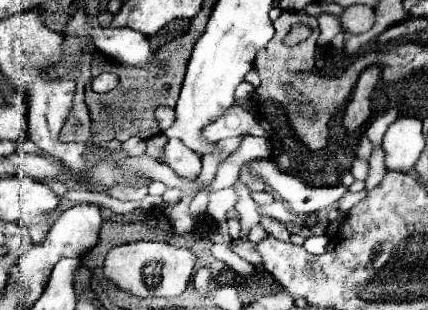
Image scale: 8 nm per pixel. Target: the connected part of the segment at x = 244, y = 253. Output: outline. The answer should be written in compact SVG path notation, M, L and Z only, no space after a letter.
M245 242L238 246L232 246L231 250L253 265L263 268L262 257L255 251L254 246L253 242Z

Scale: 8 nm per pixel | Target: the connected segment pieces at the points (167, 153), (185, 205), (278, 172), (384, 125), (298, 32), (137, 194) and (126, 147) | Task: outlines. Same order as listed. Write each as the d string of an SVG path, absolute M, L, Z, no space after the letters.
M169 138L163 148L163 164L167 164L171 170L175 170L177 176L193 180L201 172L201 158L195 152L189 152L185 144L177 138Z
M194 196L184 197L174 208L169 216L174 229L179 234L185 234L191 231L196 224L196 218L189 213L189 204Z
M259 158L243 164L255 180L263 180L275 194L289 202L295 214L313 214L325 206L335 206L337 200L347 192L343 184L337 186L311 186L297 174L283 172L279 164L269 158Z
M387 110L385 114L377 116L377 118L369 124L369 128L367 128L365 136L369 138L369 142L371 142L371 146L373 146L373 148L381 146L381 138L383 138L383 134L387 132L389 124L393 124L395 120L397 120L397 110Z
M295 24L289 34L285 36L285 44L287 46L293 46L293 44L299 44L301 40L305 40L309 36L309 26L301 26L301 24Z
M115 185L105 191L111 197L117 198L121 201L131 201L136 199L143 199L148 195L148 188L146 186L141 187L124 187Z
M129 138L129 140L125 140L123 144L123 152L128 153L130 156L141 156L145 154L145 140L141 140L141 138Z

